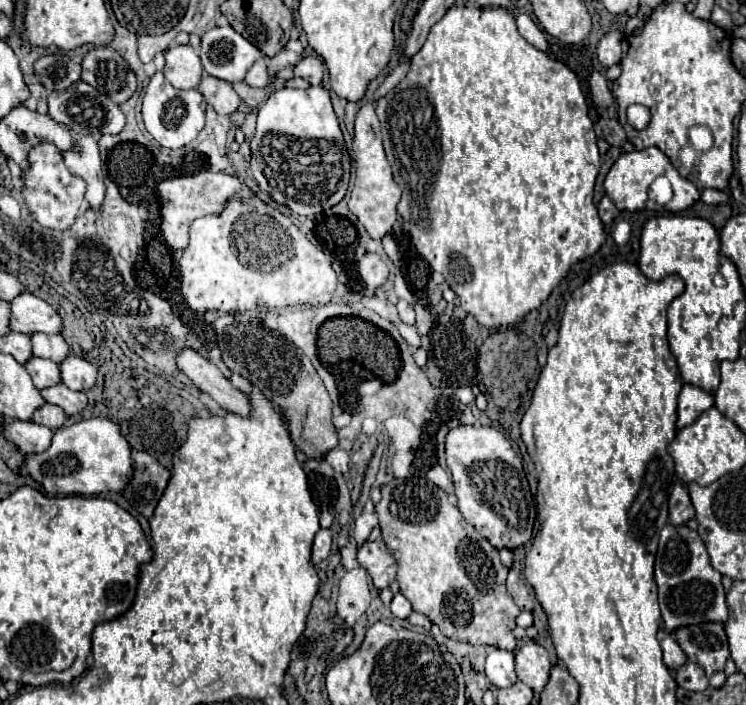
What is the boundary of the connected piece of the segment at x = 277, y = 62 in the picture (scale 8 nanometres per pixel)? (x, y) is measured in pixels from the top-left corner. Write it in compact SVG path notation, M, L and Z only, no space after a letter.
M290 40L276 56L272 56L268 60L268 68L270 68L270 82L274 80L274 72L282 70L282 68L292 68L298 60L302 58L302 44L300 40Z

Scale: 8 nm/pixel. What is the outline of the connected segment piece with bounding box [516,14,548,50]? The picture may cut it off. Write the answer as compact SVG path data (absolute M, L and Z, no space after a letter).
M518 14L518 16L516 16L516 24L518 24L518 32L520 32L532 46L536 46L538 50L546 50L546 48L548 48L548 42L546 42L544 32L532 22L532 18L530 18L528 14Z

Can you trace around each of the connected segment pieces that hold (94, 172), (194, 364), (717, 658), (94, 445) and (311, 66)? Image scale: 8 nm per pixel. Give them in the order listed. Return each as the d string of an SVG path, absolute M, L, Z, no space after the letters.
M80 136L74 142L74 148L64 154L64 160L74 174L80 174L88 182L88 190L86 190L88 206L94 210L100 208L106 194L106 186L102 180L100 150L96 140L92 136Z
M182 350L176 358L178 368L206 394L210 394L226 412L250 418L252 406L248 394L238 390L216 364L202 358L194 350Z
M720 622L678 628L674 634L688 660L700 664L706 676L724 670L730 652L728 652L726 632Z
M90 418L56 430L48 450L26 456L24 472L50 496L96 496L102 492L122 492L134 476L134 460L132 448L116 422L108 418Z
M306 56L302 58L294 68L294 74L304 78L306 82L310 82L312 86L318 86L322 82L322 72L324 72L324 66L322 66L322 60L318 60L316 56Z

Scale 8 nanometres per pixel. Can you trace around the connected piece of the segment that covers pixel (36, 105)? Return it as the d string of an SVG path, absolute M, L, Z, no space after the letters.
M40 82L30 84L30 98L24 102L24 106L34 110L34 112L40 112L40 114L48 112L48 106L46 106L46 88Z

